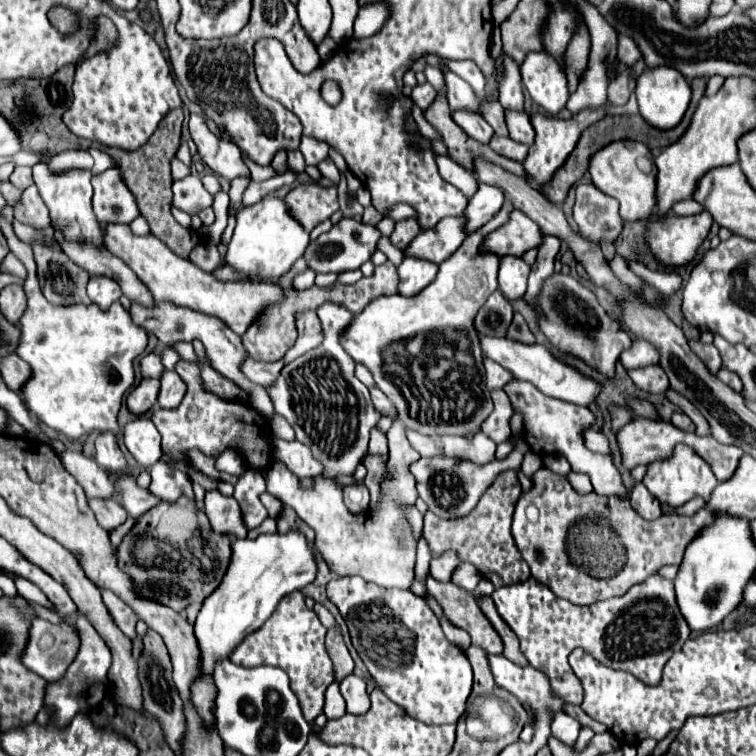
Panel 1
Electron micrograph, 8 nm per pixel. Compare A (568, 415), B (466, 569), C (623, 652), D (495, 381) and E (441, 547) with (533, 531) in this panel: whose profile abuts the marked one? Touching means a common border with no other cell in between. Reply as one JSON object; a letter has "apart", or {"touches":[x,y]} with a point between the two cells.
{"A":{"touches":[607,496]},"B":"apart","C":{"touches":[593,602]},"D":"apart","E":{"touches":[514,537]}}

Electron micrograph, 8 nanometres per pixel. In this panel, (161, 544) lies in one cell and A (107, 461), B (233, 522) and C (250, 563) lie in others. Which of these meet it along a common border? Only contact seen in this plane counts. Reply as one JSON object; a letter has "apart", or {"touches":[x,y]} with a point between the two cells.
{"A":"apart","B":{"touches":[223,534]},"C":{"touches":[224,575]}}

